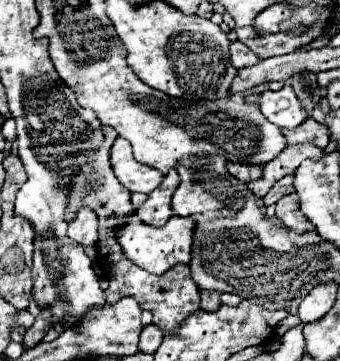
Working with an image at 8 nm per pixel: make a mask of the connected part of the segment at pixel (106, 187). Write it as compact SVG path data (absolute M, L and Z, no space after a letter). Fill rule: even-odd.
M109 126L107 128L107 140L99 146L99 152L95 154L95 158L91 158L91 164L87 164L87 168L81 168L79 170L79 176L75 176L75 184L71 184L71 196L69 196L69 210L67 210L67 216L65 220L69 222L71 216L75 216L75 212L83 206L89 206L95 210L95 214L103 220L103 218L109 218L109 216L117 216L117 218L125 218L133 212L131 208L131 202L129 202L129 192L127 188L123 188L123 184L119 184L119 180L115 178L115 174L111 172L111 166L109 166L109 148L113 144L113 140L117 138L117 132Z

